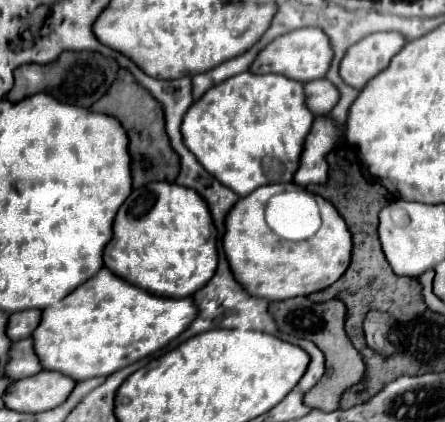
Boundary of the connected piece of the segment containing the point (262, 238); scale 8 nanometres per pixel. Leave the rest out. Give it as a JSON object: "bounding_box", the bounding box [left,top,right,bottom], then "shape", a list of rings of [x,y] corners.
{"bounding_box":[222,183,352,301],"shape":[[[274,183],[258,187],[254,193],[240,197],[236,207],[228,211],[226,233],[222,239],[222,247],[232,269],[232,275],[240,285],[250,293],[266,301],[284,301],[298,295],[310,295],[314,291],[322,291],[336,283],[350,265],[352,255],[352,235],[336,211],[332,203],[316,195],[322,213],[322,227],[318,233],[304,241],[284,241],[272,233],[266,225],[264,209],[272,195],[296,189],[294,183]]]}

